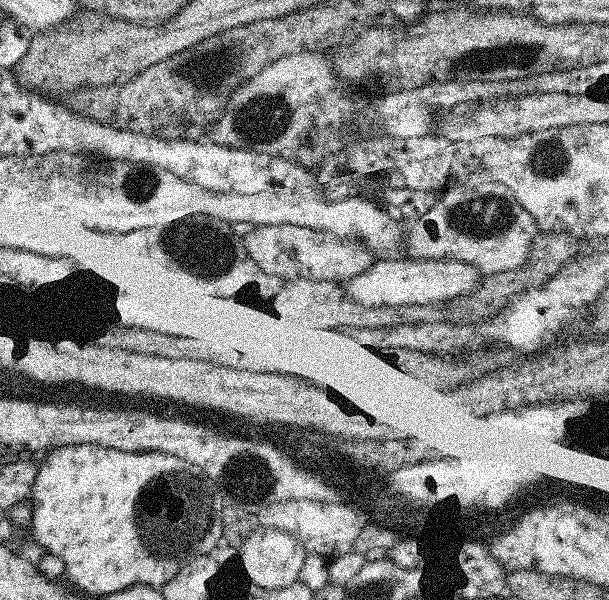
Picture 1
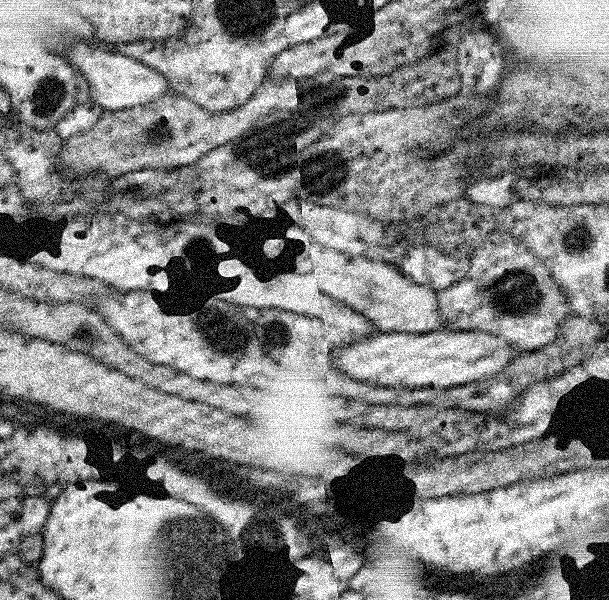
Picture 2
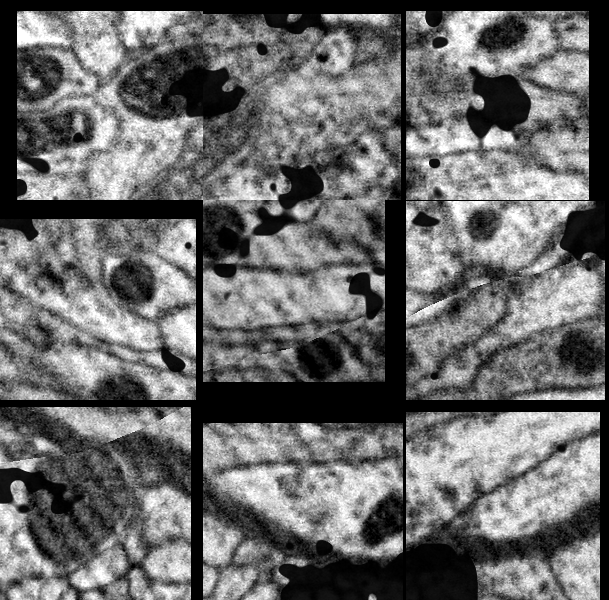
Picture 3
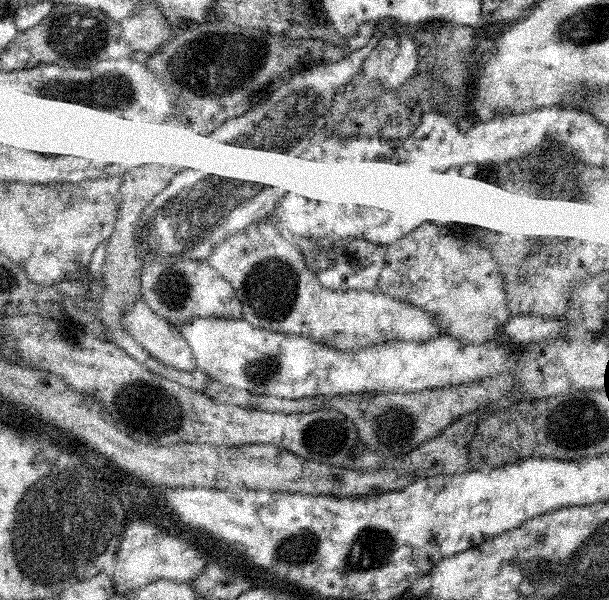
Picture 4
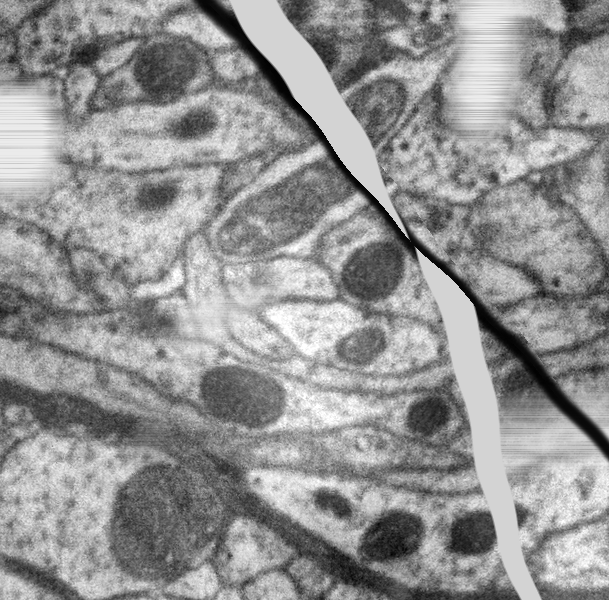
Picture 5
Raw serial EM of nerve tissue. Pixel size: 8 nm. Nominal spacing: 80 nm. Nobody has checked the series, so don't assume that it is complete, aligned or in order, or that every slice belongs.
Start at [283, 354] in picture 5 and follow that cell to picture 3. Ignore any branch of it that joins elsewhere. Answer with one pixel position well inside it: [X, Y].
[55, 287]

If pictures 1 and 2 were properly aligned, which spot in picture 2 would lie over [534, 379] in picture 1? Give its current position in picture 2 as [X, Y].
[540, 462]

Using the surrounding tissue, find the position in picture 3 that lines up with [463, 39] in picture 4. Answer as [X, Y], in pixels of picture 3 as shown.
[392, 49]

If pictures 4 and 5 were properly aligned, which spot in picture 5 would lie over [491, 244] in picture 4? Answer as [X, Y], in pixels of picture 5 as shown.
[579, 207]

